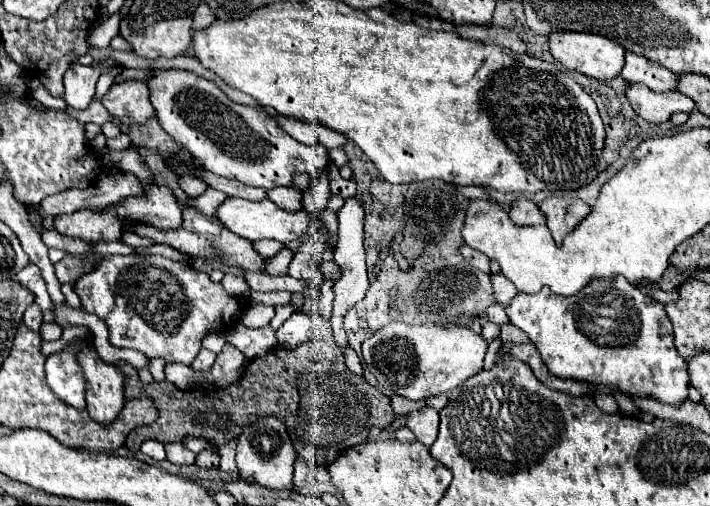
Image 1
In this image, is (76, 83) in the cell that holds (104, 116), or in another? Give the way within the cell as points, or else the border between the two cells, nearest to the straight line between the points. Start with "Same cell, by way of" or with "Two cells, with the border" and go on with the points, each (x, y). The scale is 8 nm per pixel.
Two cells, with the border (68, 108), (72, 107), (76, 110), (81, 111), (86, 110), (86, 108), (88, 108), (88, 106), (92, 103), (92, 100), (95, 99)

